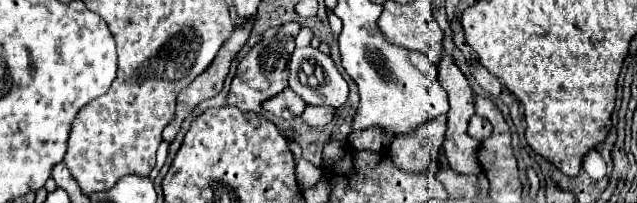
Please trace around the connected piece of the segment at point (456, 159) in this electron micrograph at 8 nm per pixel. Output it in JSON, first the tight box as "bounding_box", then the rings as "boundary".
{"bounding_box":[438,53,482,175],"boundary":[[[444,53],[440,65],[438,65],[438,77],[442,87],[448,93],[450,99],[450,111],[448,111],[448,131],[446,131],[446,141],[444,141],[444,155],[446,161],[450,165],[452,171],[460,173],[460,175],[482,175],[482,167],[478,163],[478,141],[472,139],[468,135],[468,121],[474,115],[474,93],[466,81],[466,77],[462,75],[462,71],[456,67],[456,63],[452,61],[452,57],[448,53]]]}

